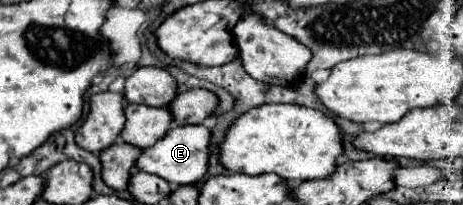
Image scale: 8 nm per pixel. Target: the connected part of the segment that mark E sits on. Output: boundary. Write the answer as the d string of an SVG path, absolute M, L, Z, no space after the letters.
M177 125L161 141L145 149L143 155L137 159L135 167L139 171L159 175L175 185L197 183L205 177L209 167L209 155L211 155L209 145L211 145L211 129L207 129L205 125Z

